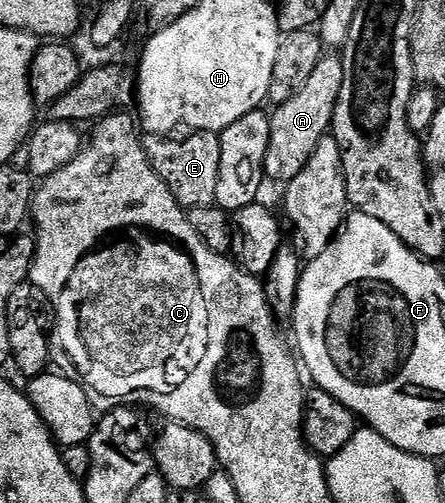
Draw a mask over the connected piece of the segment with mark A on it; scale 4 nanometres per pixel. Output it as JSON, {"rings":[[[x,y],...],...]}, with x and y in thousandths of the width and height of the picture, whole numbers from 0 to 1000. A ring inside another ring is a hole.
{"rings":[[[753,105],[728,107],[712,137],[703,137],[703,153],[694,153],[694,161],[685,161],[685,169],[676,169],[676,177],[661,189],[643,191],[629,203],[636,207],[613,221],[604,304],[596,308],[591,330],[602,358],[620,356],[631,368],[645,368],[654,356],[665,354],[685,328],[694,326],[694,316],[703,310],[721,276],[735,272],[746,258],[753,221],[775,189],[784,133],[782,127],[778,133],[757,111],[744,107]]]}

